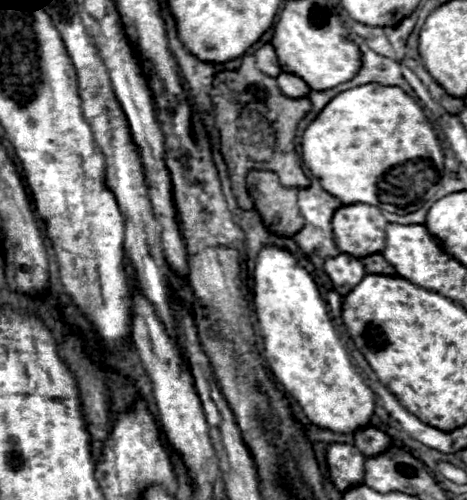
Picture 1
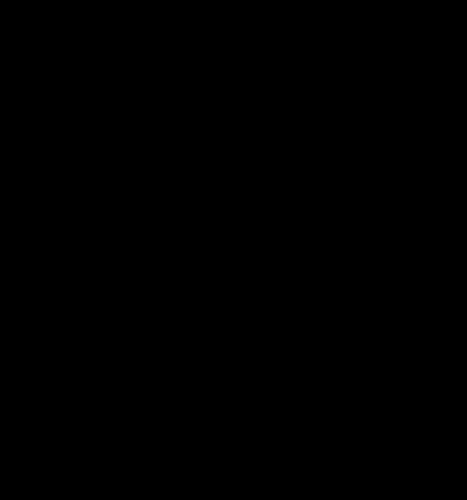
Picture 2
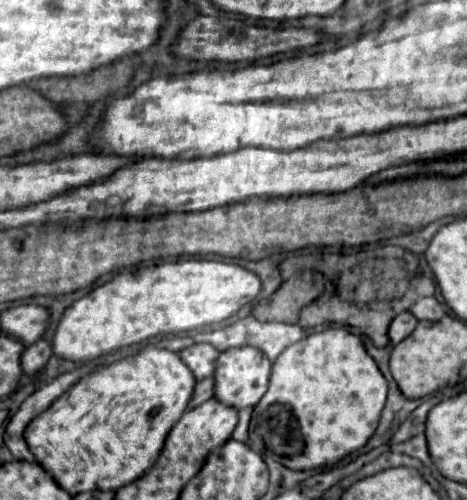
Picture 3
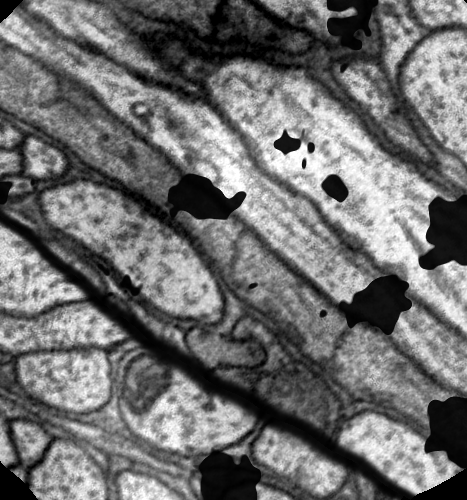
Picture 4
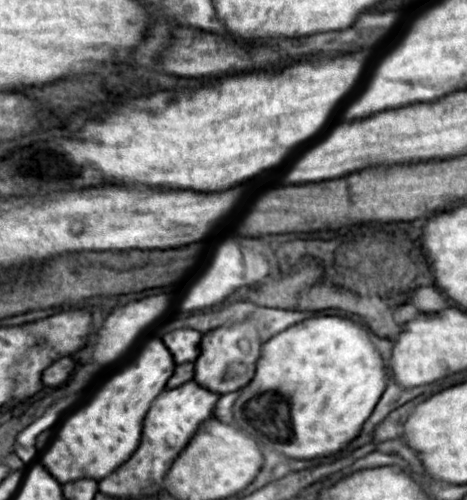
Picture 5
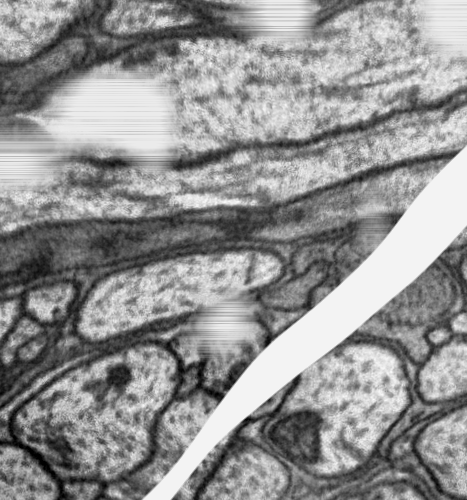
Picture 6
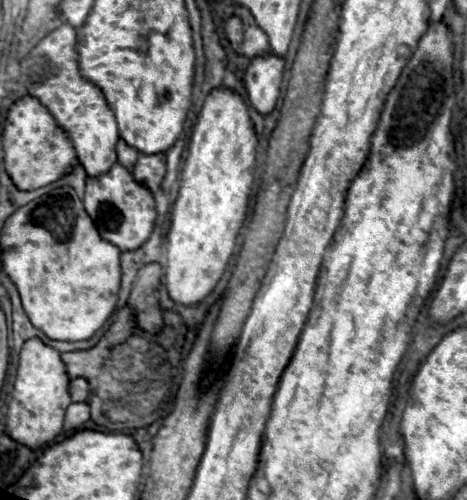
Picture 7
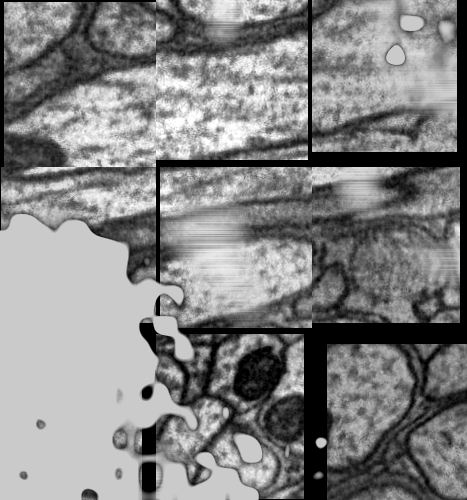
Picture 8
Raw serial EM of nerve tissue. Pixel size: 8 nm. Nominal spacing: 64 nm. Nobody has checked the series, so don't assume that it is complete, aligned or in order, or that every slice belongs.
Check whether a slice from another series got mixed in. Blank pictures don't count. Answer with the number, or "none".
none

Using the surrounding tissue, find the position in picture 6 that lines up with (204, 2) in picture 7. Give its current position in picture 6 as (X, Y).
(19, 385)

